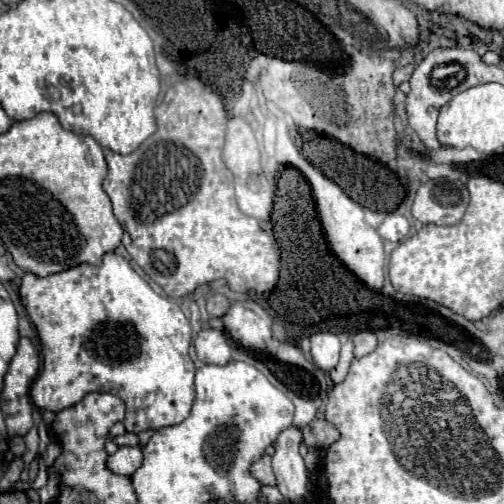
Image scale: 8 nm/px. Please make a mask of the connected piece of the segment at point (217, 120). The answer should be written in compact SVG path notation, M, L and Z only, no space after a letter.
M188 77L174 83L162 105L156 109L158 131L150 135L144 145L130 153L120 155L106 151L108 175L104 191L114 205L114 215L124 227L124 247L130 257L156 281L168 297L184 297L198 285L226 279L234 291L272 291L280 271L280 249L254 217L244 215L234 197L234 177L222 161L226 109L220 93L210 89L198 77Z

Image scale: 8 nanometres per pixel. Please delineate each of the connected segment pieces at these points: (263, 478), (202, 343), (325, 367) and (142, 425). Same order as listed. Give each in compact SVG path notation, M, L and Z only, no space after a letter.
M264 455L260 461L256 461L252 467L250 467L250 473L258 479L258 483L262 485L276 485L276 479L274 479L274 473L272 473L272 459L268 455Z
M210 327L202 329L194 339L194 347L198 359L204 363L212 363L212 365L230 363L230 343L224 331L210 329Z
M316 333L310 337L312 341L312 359L322 371L330 371L336 367L340 357L340 339L334 333Z
M106 253L100 265L82 263L46 277L26 273L20 285L20 299L28 317L36 325L39 341L44 347L41 348L40 373L30 389L36 407L58 413L78 403L90 391L106 391L118 395L126 403L124 427L130 433L140 433L146 429L156 431L176 425L188 417L194 405L196 373L196 367L188 357L192 339L190 321L174 299L154 293L124 257Z

